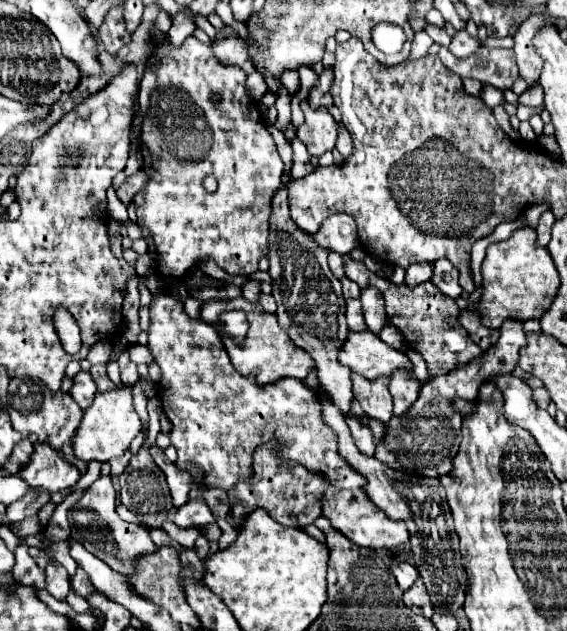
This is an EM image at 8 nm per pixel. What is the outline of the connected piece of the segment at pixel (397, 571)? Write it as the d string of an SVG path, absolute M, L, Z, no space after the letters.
M394 563L392 565L392 573L394 573L394 577L396 577L396 581L398 581L402 591L412 587L414 581L420 577L418 569L414 565L410 565L410 563Z

